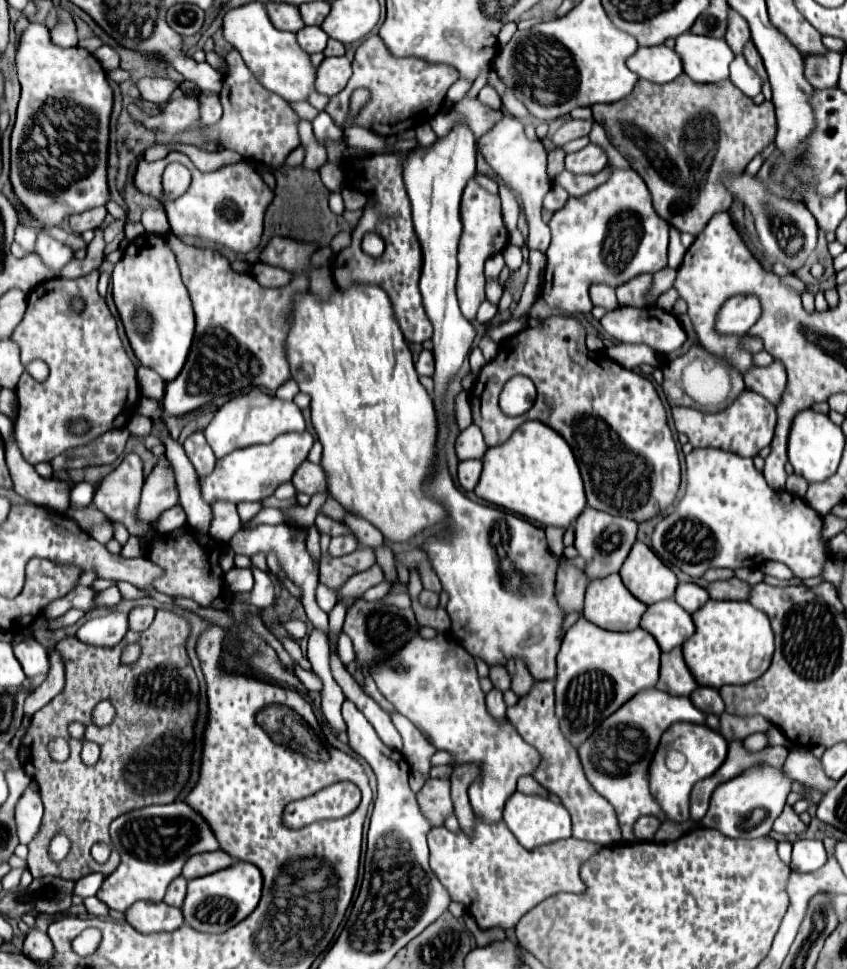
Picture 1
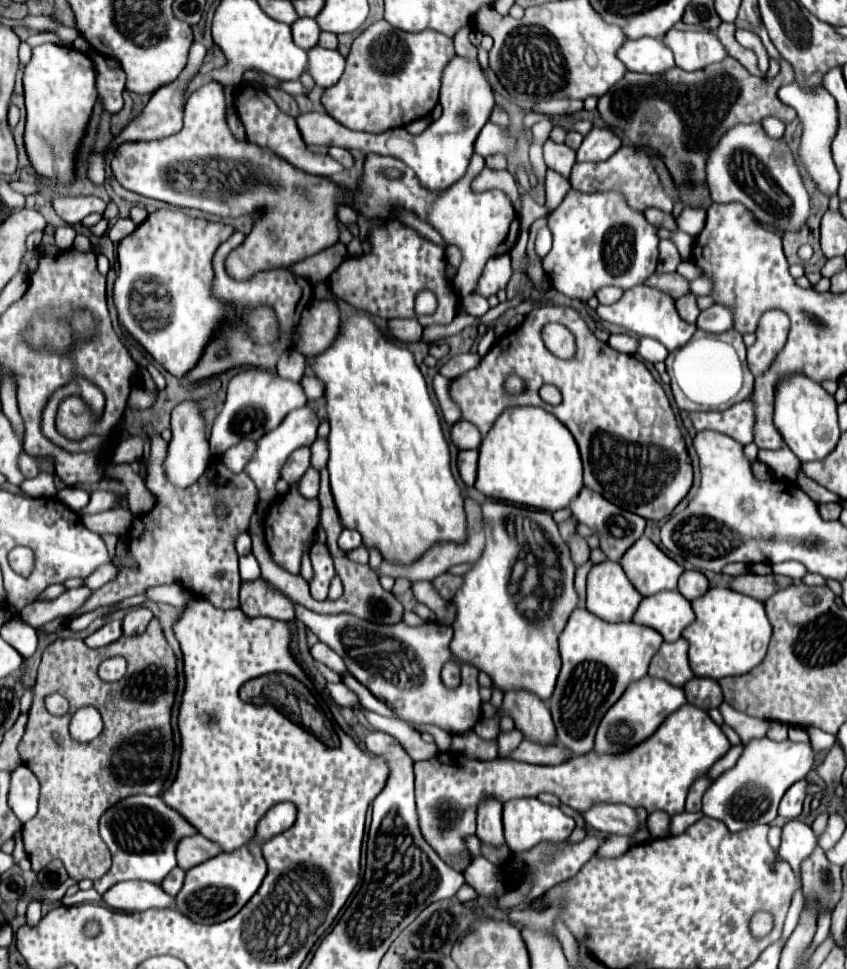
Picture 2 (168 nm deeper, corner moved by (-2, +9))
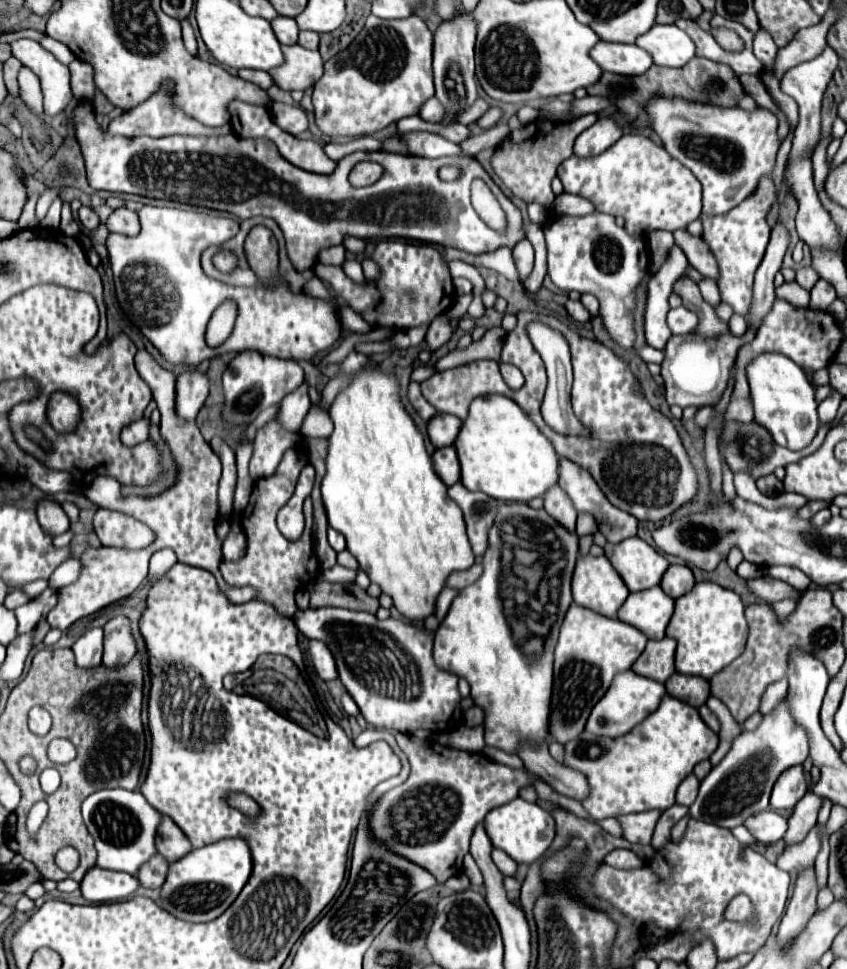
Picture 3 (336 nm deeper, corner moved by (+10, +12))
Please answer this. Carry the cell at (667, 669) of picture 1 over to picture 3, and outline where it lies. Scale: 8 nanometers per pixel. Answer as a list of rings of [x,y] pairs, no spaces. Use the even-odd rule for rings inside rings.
[[[664,637],[660,641],[648,641],[644,653],[638,657],[632,671],[642,677],[650,677],[654,681],[666,683],[666,679],[670,679],[670,675],[674,675],[676,671],[674,649],[676,649],[676,641],[670,637]]]

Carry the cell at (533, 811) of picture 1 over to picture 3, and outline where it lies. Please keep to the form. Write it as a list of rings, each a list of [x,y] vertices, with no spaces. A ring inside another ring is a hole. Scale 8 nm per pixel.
[[[522,797],[492,809],[484,819],[484,827],[486,833],[490,835],[492,845],[496,849],[506,851],[516,863],[534,863],[552,845],[556,835],[556,825],[552,815],[544,811],[540,805],[528,803]]]

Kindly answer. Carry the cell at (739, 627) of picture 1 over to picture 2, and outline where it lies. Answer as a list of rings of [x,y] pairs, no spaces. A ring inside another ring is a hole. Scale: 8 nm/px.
[[[710,588],[702,598],[692,600],[696,620],[682,632],[690,642],[690,668],[696,676],[720,680],[724,676],[740,676],[762,662],[772,636],[764,604],[730,588]]]

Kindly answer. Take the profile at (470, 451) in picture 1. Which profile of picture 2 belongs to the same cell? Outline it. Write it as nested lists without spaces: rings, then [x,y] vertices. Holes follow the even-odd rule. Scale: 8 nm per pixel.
[[[458,420],[450,430],[450,440],[458,450],[470,450],[470,448],[480,446],[482,436],[474,424],[470,424],[466,420]]]

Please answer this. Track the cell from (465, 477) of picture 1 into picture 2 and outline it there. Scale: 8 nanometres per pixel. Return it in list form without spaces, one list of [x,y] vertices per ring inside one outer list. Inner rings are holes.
[[[478,450],[458,452],[456,466],[458,466],[460,478],[462,478],[462,482],[466,486],[474,486],[474,480],[476,480],[476,464],[478,464]]]

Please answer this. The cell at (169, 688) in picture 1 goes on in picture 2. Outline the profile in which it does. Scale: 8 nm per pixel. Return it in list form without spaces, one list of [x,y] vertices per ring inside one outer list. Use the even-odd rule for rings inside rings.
[[[154,618],[148,624],[148,630],[140,636],[126,638],[122,636],[118,642],[90,650],[82,640],[78,638],[68,638],[68,640],[56,640],[52,642],[44,654],[42,662],[38,668],[38,680],[34,684],[34,702],[28,710],[28,724],[24,738],[18,746],[20,758],[24,764],[34,772],[34,776],[40,782],[40,804],[36,816],[22,826],[22,838],[24,838],[24,850],[32,862],[32,870],[40,872],[52,858],[58,858],[64,862],[66,872],[74,880],[98,880],[104,876],[110,866],[112,858],[108,852],[108,846],[102,842],[98,834],[98,820],[118,800],[132,796],[132,794],[148,794],[148,796],[158,796],[170,766],[172,766],[172,756],[174,756],[174,742],[172,742],[172,730],[170,730],[170,708],[174,704],[174,692],[176,692],[176,658],[172,648],[162,636],[160,624]],[[112,656],[122,656],[128,662],[124,678],[116,682],[104,682],[96,674],[96,668],[100,666],[102,660],[112,658]],[[58,692],[70,702],[70,710],[64,716],[52,716],[44,708],[44,696]],[[84,706],[94,706],[102,714],[104,730],[100,732],[98,738],[92,742],[76,742],[68,734],[68,722],[72,714],[78,708]],[[58,732],[58,740],[52,738],[52,734]]]

